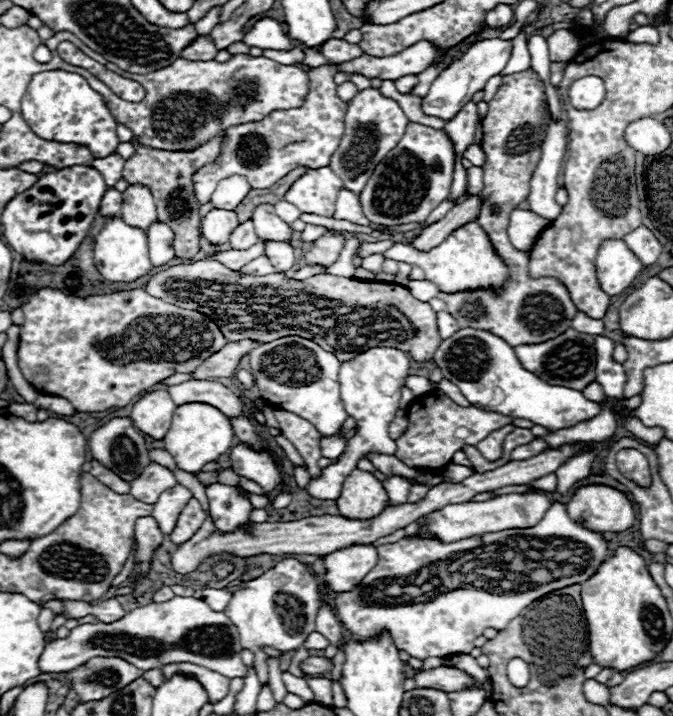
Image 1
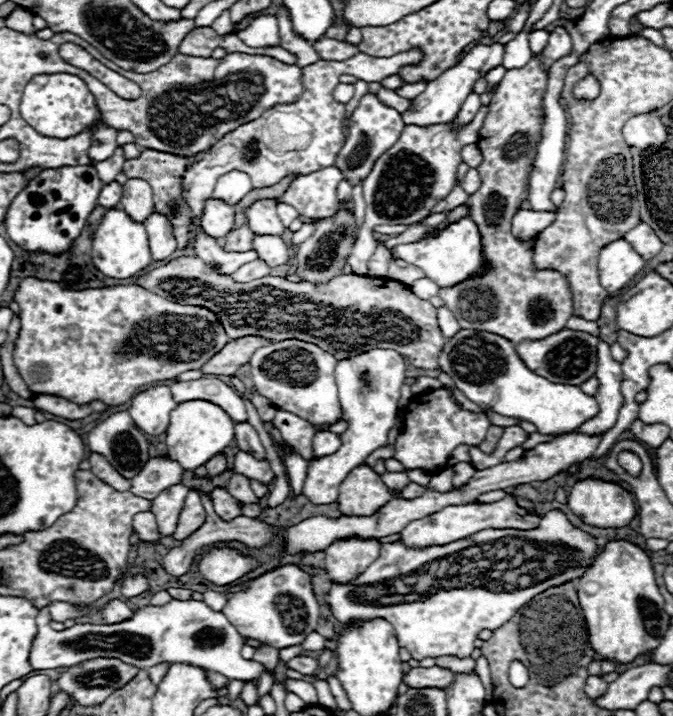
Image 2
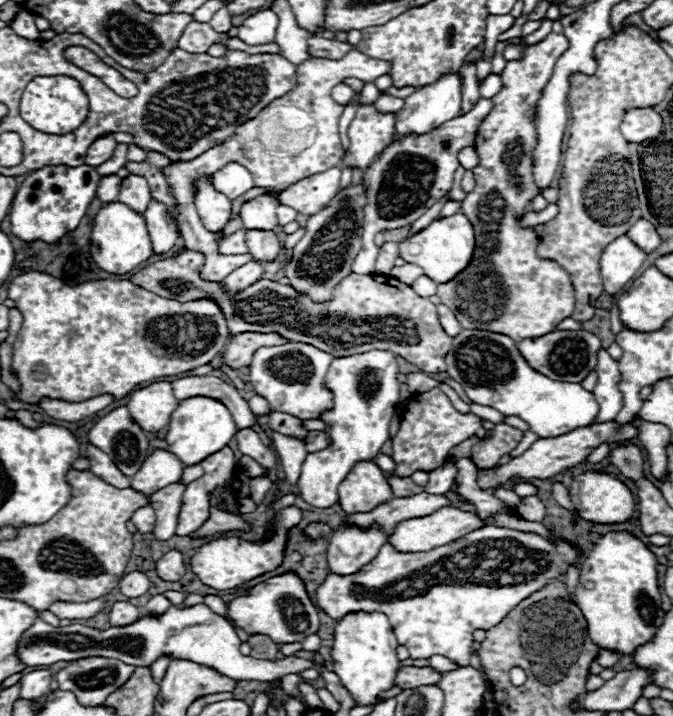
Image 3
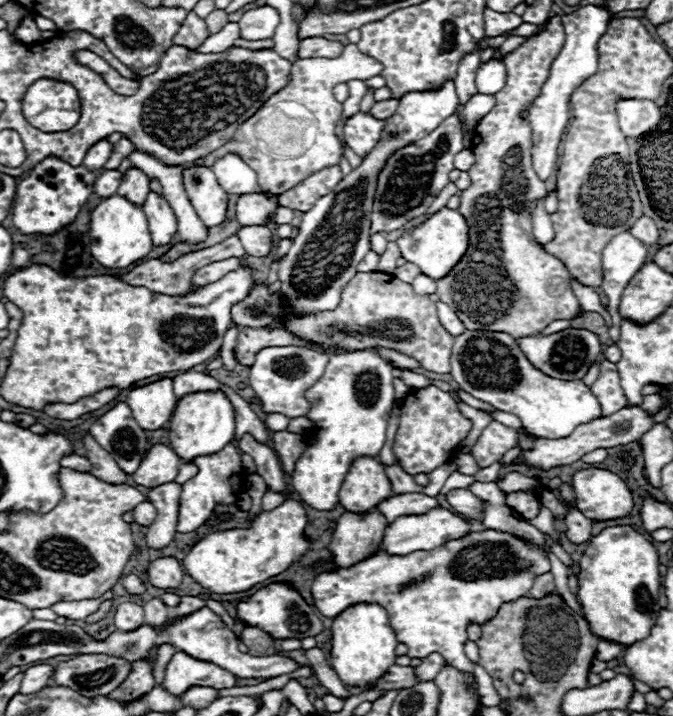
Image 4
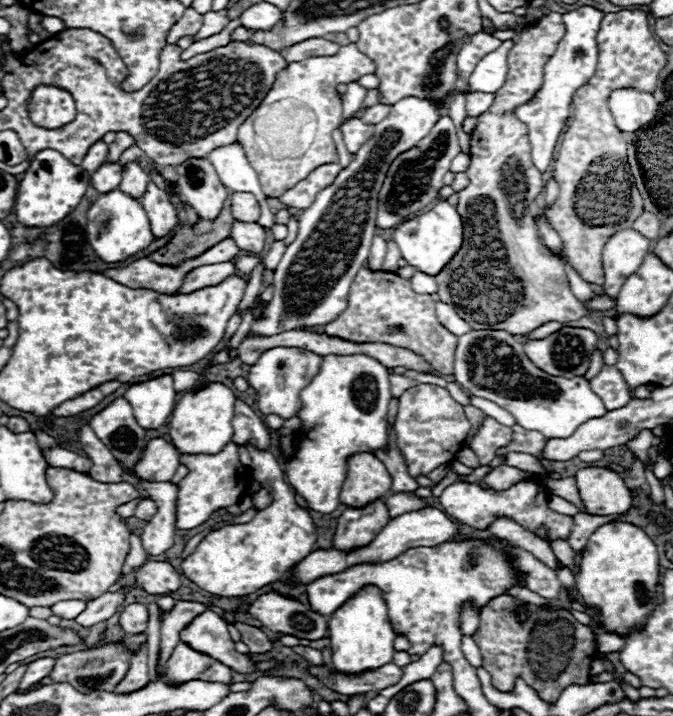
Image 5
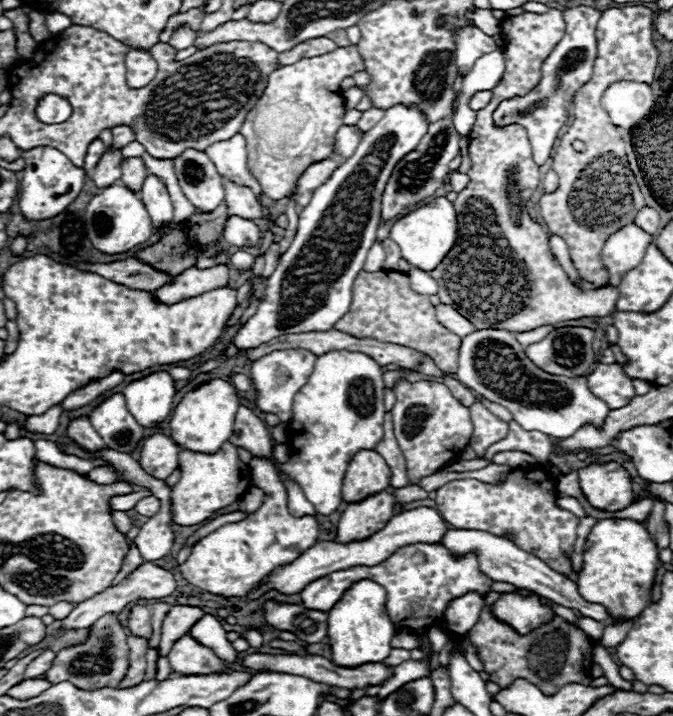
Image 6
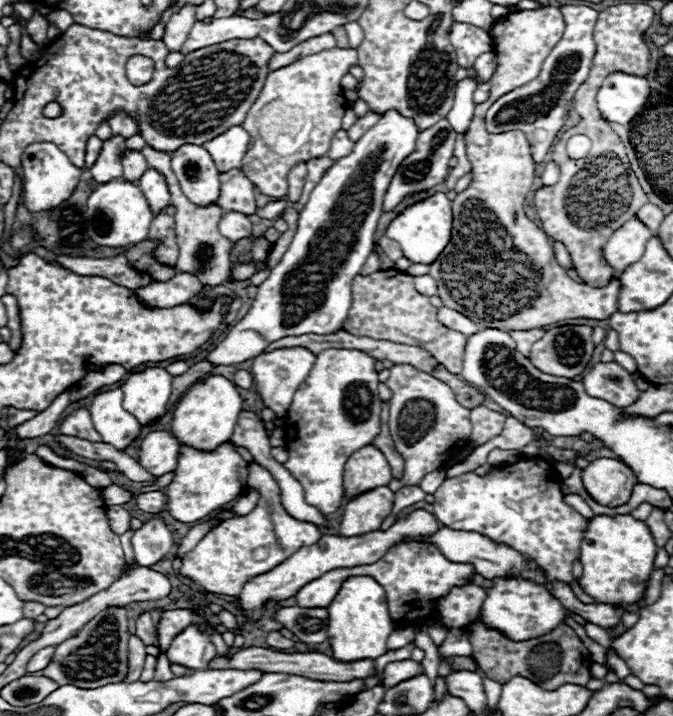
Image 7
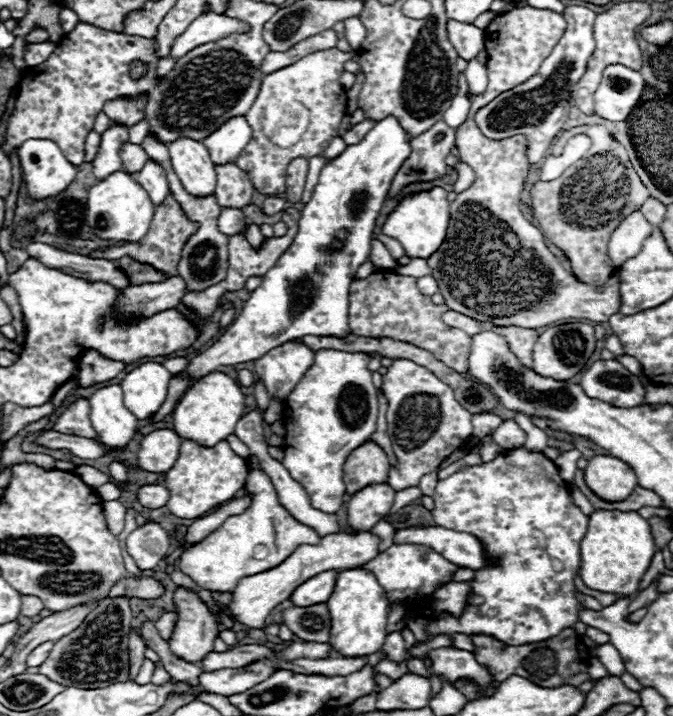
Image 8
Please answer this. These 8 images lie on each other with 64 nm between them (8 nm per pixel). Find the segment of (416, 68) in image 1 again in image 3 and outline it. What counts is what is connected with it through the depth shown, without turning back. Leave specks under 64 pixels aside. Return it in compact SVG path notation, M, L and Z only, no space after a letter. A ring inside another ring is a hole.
M356 48L348 52L340 60L326 60L326 58L312 58L304 64L296 66L298 86L290 92L290 96L282 96L274 100L260 112L260 116L240 124L232 136L228 136L222 144L210 148L208 152L200 154L190 162L172 164L166 168L168 182L172 184L172 194L180 206L180 232L186 246L206 246L206 264L202 266L204 280L224 280L230 272L240 268L242 264L250 262L250 254L236 254L236 256L222 256L218 254L218 242L214 242L214 234L202 226L198 210L194 206L194 182L196 178L208 176L212 178L224 164L236 162L244 164L248 172L254 176L254 186L258 188L288 188L296 180L312 176L316 172L324 172L336 166L344 156L339 131L338 120L342 116L344 106L336 103L332 98L332 88L340 84L344 78L358 78L362 82L374 82L376 78L388 74L392 68L386 60L370 58Z

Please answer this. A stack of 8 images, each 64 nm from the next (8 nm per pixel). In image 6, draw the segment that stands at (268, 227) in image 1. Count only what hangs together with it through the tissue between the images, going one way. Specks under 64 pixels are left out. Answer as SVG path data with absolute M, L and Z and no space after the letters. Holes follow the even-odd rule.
M226 180L224 184L224 190L226 190L226 204L228 204L228 212L232 216L240 216L240 218L246 218L246 220L256 220L262 216L262 210L260 210L260 204L254 196L254 192L250 188L240 188L240 186L234 186L232 182Z

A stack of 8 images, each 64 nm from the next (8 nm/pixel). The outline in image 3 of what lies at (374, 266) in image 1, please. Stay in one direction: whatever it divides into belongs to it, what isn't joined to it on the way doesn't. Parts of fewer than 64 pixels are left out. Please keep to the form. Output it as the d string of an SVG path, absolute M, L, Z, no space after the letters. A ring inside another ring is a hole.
M386 242L380 246L378 258L376 258L376 266L374 266L374 274L382 274L388 276L390 270L394 268L394 260L398 258L398 244L396 242Z

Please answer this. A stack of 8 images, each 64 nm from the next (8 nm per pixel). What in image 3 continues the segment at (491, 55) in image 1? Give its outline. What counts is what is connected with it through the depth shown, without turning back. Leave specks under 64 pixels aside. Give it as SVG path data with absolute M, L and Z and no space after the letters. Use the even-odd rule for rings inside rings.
M458 72L444 74L438 78L434 84L428 84L420 90L416 90L412 96L404 98L404 108L396 112L396 138L416 132L424 134L430 132L432 128L440 126L442 122L448 122L460 114L460 102L462 102L462 78Z

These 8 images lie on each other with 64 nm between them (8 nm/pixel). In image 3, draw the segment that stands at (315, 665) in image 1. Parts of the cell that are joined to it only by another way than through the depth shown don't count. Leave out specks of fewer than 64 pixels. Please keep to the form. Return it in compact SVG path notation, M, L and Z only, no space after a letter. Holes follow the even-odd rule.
M194 604L188 608L170 606L160 616L140 616L134 624L128 626L112 626L108 630L98 630L82 624L72 626L60 626L54 628L46 624L44 620L36 618L32 628L24 634L24 644L20 644L20 660L26 666L32 668L46 668L56 662L74 662L80 658L90 656L104 656L104 658L116 658L132 666L150 666L160 656L168 658L180 658L190 660L208 668L214 668L216 672L222 672L224 676L240 682L240 680L262 680L270 682L274 678L280 678L284 674L300 674L314 666L312 660L288 656L276 662L270 660L256 660L252 656L240 654L242 640L236 634L236 628L224 618L214 614L206 604Z

